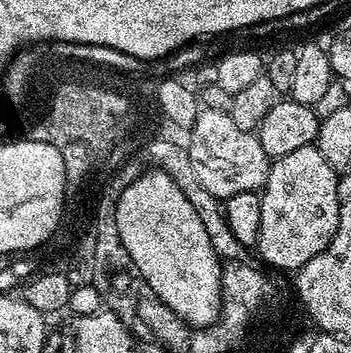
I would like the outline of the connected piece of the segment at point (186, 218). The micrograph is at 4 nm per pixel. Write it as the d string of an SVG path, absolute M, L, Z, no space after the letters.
M147 170L124 188L115 202L115 225L129 258L135 264L138 279L142 283L144 280L147 283L144 285L150 292L157 294L157 298L161 298L161 302L165 302L165 306L169 306L173 314L177 314L198 330L208 328L218 320L223 306L221 258L213 250L213 242L205 231L205 225L201 222L197 210L193 210L193 202L189 202L189 198L181 194L169 174L160 170Z

